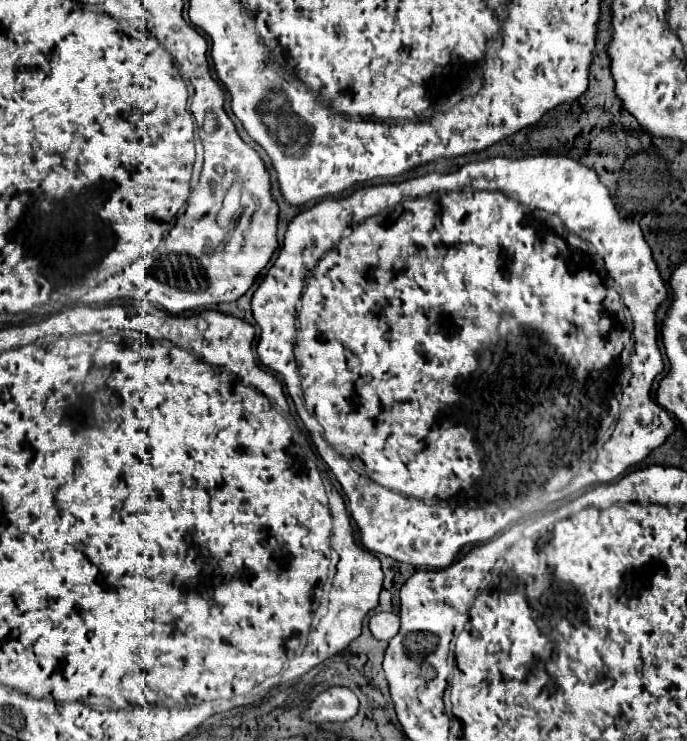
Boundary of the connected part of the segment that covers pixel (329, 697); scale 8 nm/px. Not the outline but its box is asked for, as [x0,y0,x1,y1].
[305,686,359,724]

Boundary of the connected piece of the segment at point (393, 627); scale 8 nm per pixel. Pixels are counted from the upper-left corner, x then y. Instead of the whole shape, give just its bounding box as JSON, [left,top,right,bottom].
[369,614,399,640]

